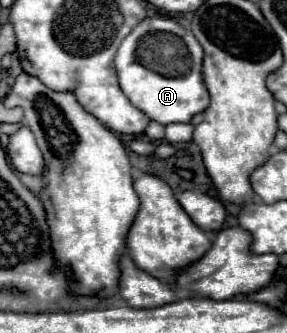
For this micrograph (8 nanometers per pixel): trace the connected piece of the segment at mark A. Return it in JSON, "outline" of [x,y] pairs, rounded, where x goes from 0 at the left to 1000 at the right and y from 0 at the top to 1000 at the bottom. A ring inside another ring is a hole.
{"outline":[[[505,54],[422,126],[401,204],[415,258],[449,306],[554,372],[666,366],[666,354],[728,318],[728,282],[707,258],[707,144],[624,66],[596,54]]]}

